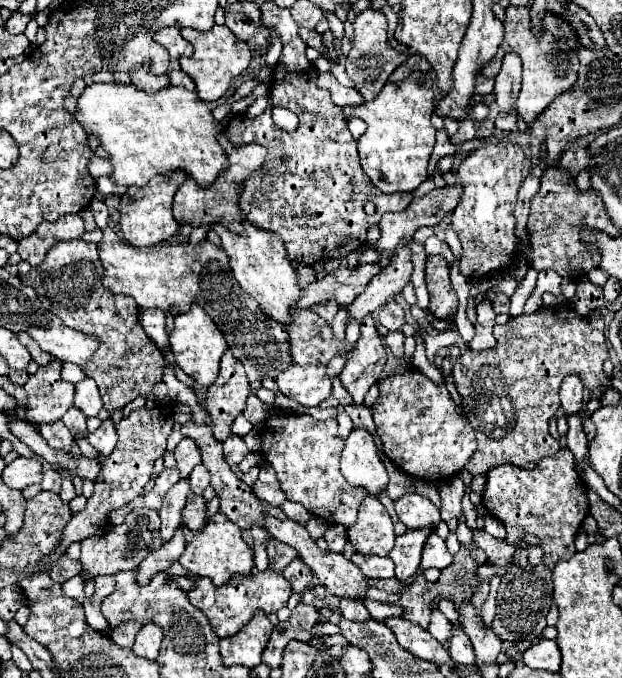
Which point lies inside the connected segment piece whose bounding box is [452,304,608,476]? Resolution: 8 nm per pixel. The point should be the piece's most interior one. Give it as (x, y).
(509, 393)

